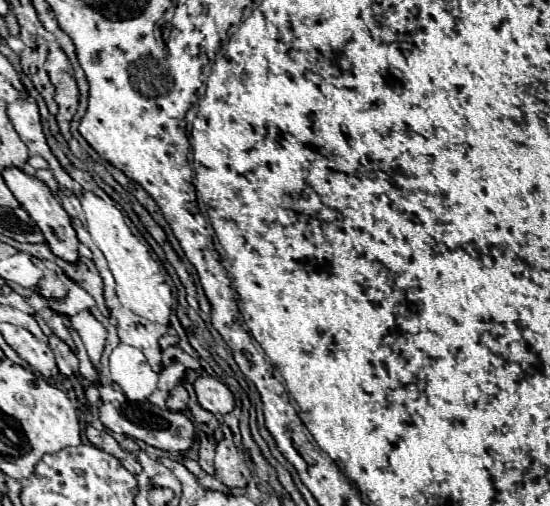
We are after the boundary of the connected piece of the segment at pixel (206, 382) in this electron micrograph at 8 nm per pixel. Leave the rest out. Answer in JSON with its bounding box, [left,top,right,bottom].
[194,377,234,415]

